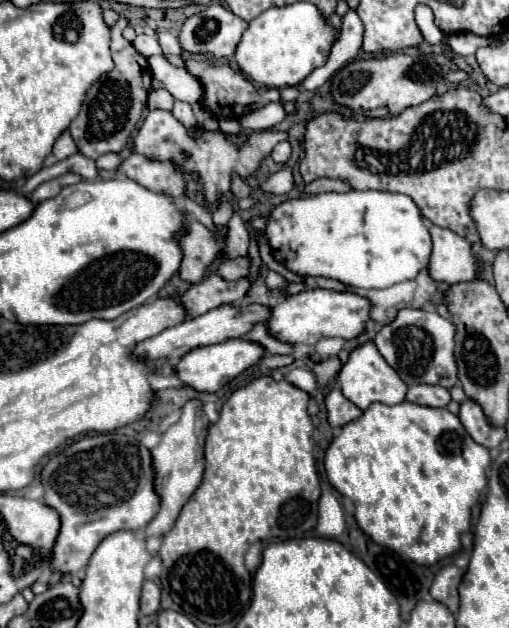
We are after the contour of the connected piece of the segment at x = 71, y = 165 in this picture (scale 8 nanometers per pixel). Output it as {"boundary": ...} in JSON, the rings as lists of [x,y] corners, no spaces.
{"boundary":[[[75,153],[75,155],[71,155],[71,157],[67,157],[67,159],[59,161],[59,163],[55,163],[55,165],[51,165],[51,167],[43,167],[39,173],[31,175],[31,177],[27,179],[27,183],[21,187],[19,193],[27,197],[27,195],[31,195],[41,183],[51,181],[51,179],[55,179],[55,177],[59,177],[59,175],[65,175],[65,173],[77,173],[77,175],[81,175],[81,177],[87,179],[87,181],[93,181],[93,179],[97,179],[97,175],[99,175],[99,171],[97,171],[93,159],[83,157],[81,153]]]}

